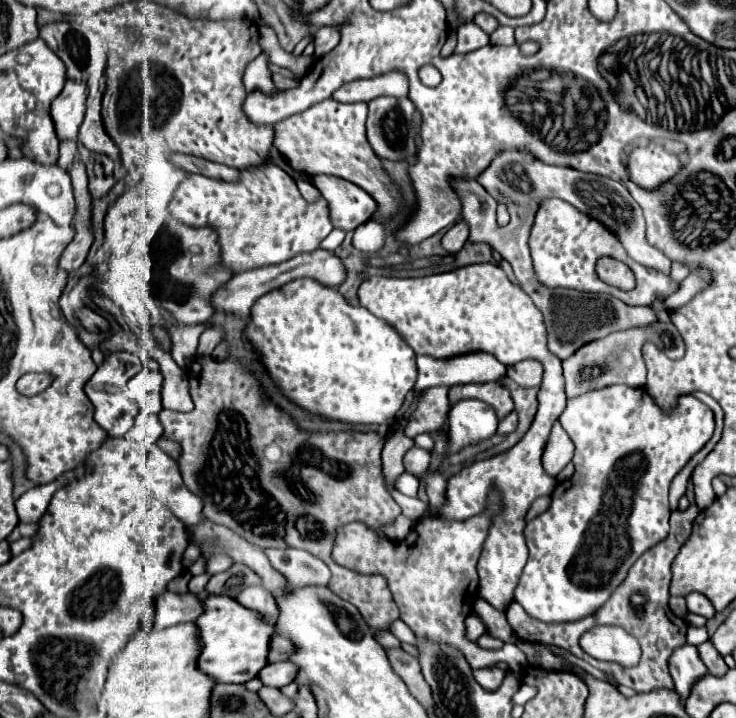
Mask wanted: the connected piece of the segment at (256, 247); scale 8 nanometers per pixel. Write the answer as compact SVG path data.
M264 163L258 167L248 167L240 171L238 181L220 181L210 179L204 175L188 173L188 177L176 187L172 201L170 201L170 213L180 223L188 227L212 227L218 233L220 243L220 265L230 269L232 273L242 273L248 269L258 269L274 263L288 261L296 257L296 253L314 251L320 247L322 239L334 229L330 217L328 217L328 203L324 197L320 197L316 203L304 201L300 195L296 181L286 173L280 171L280 167L272 163Z

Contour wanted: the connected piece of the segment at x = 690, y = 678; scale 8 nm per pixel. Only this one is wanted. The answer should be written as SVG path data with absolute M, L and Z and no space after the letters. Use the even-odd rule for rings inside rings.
M694 645L678 647L670 657L670 675L674 679L674 689L682 695L682 701L688 699L694 683L702 679L708 671Z

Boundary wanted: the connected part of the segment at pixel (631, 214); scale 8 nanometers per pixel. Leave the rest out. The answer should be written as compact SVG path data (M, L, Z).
M504 151L480 175L478 183L498 203L504 203L508 207L510 225L502 229L502 241L496 241L496 251L500 255L508 255L508 263L512 265L516 279L520 281L522 289L534 301L538 301L538 295L540 295L540 281L536 279L536 273L534 273L528 239L530 239L530 231L532 231L534 217L536 217L540 203L550 197L568 201L582 213L590 215L592 219L600 221L604 227L608 227L620 239L622 247L636 263L640 263L644 267L652 267L664 275L670 275L670 265L672 265L670 259L646 241L646 219L644 219L642 207L634 201L634 197L628 193L628 189L618 181L612 181L602 175L582 173L582 171L576 171L570 167L546 165L526 151Z

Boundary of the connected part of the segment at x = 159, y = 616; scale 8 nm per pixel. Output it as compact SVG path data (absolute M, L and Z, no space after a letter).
M162 593L154 603L154 627L164 629L178 623L190 623L202 613L202 603L196 595L184 593Z

